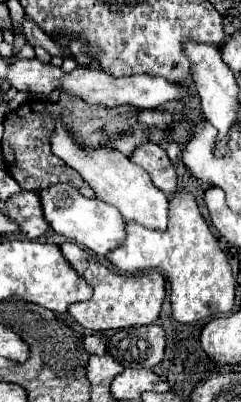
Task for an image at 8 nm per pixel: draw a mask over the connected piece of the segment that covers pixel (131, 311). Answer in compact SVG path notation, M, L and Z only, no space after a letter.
M62 243L60 249L64 251L64 257L70 261L70 265L88 281L88 285L94 289L94 295L90 301L84 303L72 303L68 307L70 315L92 331L102 329L122 329L122 327L134 327L134 325L148 325L154 323L160 315L160 307L164 301L164 279L160 273L150 271L144 275L120 275L112 269L104 267L94 255L78 247L76 243Z

